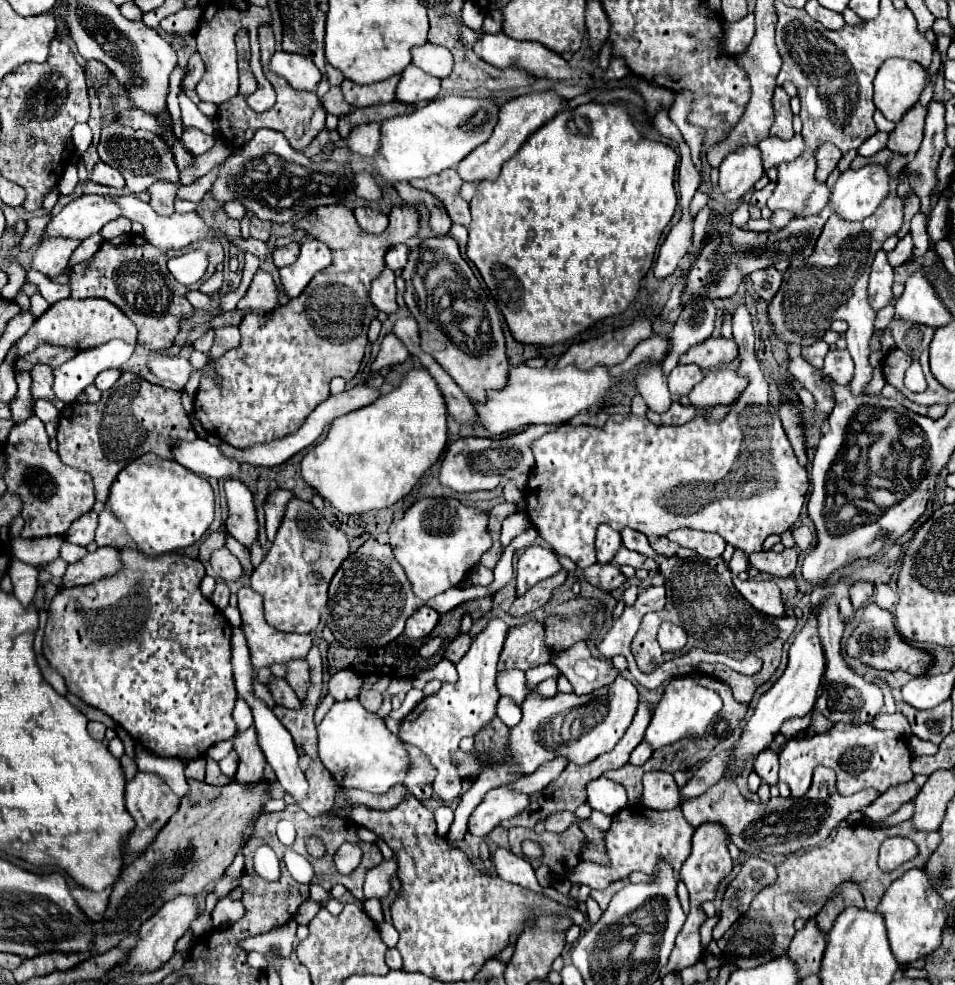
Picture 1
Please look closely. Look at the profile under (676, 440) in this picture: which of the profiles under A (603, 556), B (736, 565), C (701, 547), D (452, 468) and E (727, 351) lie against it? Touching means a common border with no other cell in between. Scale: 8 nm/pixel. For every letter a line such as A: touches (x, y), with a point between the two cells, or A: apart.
A: touches (595, 536)
B: touches (742, 550)
C: touches (699, 530)
D: touches (532, 451)
E: touches (737, 345)

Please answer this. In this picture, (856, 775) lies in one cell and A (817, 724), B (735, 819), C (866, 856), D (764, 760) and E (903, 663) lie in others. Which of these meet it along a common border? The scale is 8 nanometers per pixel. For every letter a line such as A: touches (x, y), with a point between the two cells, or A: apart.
A: touches (825, 732)
B: touches (837, 783)
C: apart
D: touches (779, 766)
E: apart

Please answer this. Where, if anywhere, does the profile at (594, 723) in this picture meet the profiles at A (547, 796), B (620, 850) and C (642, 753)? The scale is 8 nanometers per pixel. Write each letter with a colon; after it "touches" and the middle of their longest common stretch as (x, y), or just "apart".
A: touches (614, 745)
B: apart
C: apart

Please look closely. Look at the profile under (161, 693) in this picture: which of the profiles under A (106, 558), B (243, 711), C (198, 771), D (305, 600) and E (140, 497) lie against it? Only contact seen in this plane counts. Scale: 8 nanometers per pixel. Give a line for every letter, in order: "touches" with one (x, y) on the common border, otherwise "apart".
A: touches (101, 578)
B: touches (233, 718)
C: touches (197, 758)
D: apart
E: touches (155, 556)

